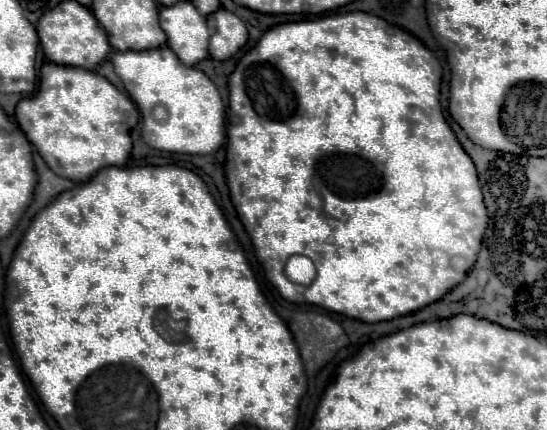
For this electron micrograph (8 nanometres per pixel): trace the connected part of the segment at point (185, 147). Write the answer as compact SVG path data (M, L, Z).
M169 46L145 52L115 52L111 62L143 116L145 144L179 154L213 154L224 145L225 106L217 86L201 70L183 66Z

